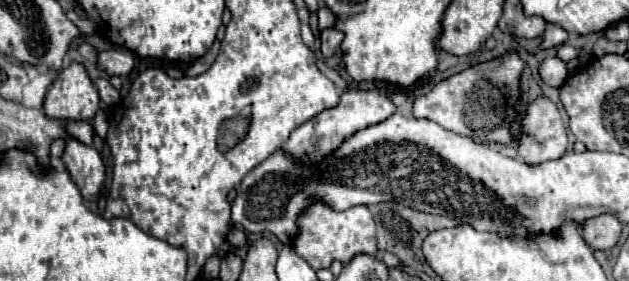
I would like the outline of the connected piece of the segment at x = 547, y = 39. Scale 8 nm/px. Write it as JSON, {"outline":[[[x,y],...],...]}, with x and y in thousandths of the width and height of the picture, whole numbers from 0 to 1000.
{"outline":[[[871,85],[871,93],[868,93],[868,114],[865,114],[865,128],[862,128],[859,171],[890,164],[890,157],[900,149],[900,135],[903,135],[903,114],[900,114],[897,100],[890,100],[890,93],[884,93],[884,85]]]}

